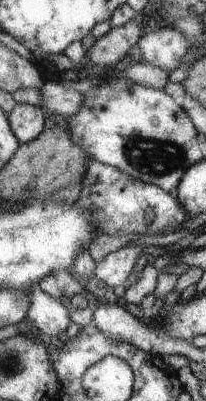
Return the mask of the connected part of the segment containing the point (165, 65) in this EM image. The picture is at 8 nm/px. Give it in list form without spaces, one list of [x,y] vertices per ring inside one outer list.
[[[166,27],[144,34],[138,45],[142,62],[154,65],[169,75],[181,67],[182,59],[189,51],[187,38],[179,30]]]

